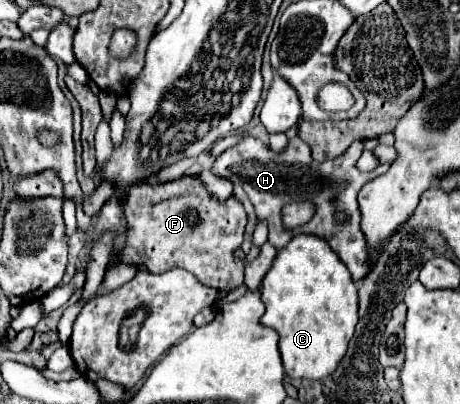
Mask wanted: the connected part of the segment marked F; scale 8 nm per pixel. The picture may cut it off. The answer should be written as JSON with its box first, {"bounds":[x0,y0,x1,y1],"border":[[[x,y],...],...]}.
{"bounds":[119,177,247,291],"border":[[[193,177],[159,185],[139,183],[129,189],[123,215],[127,231],[119,251],[121,263],[141,265],[149,273],[165,273],[181,267],[219,291],[233,291],[243,283],[243,263],[235,259],[233,251],[243,243],[247,215],[235,197],[217,203],[205,185]]]}

